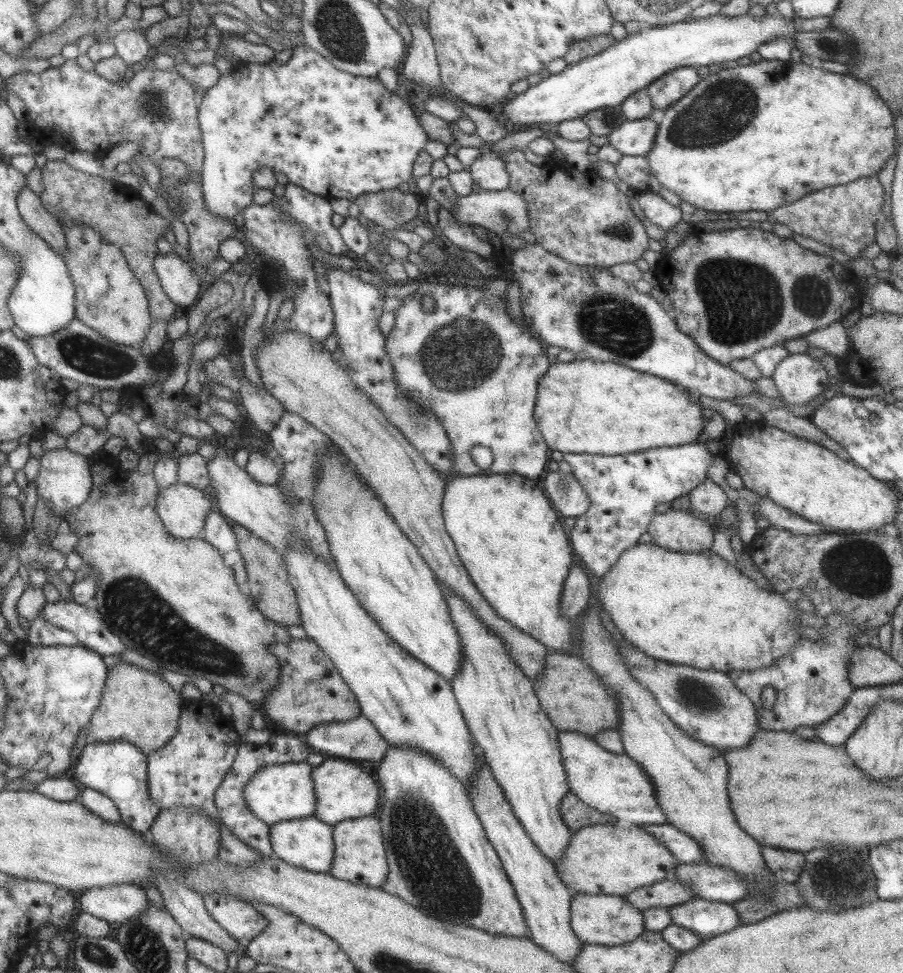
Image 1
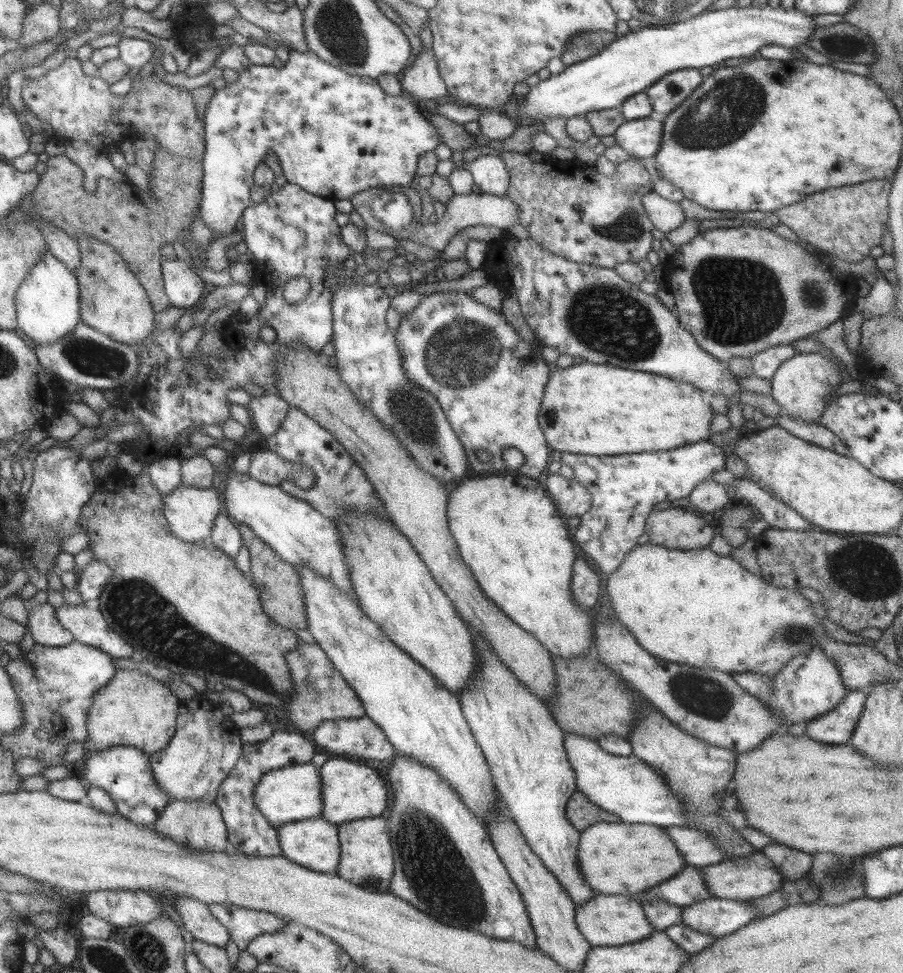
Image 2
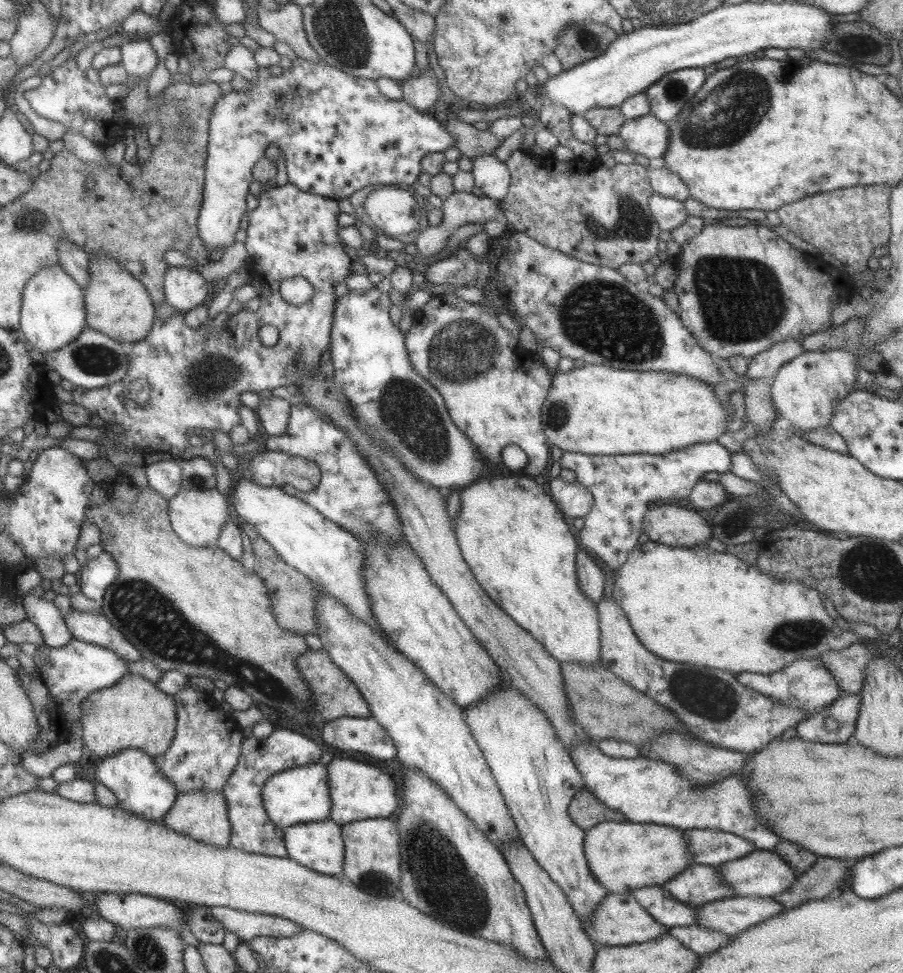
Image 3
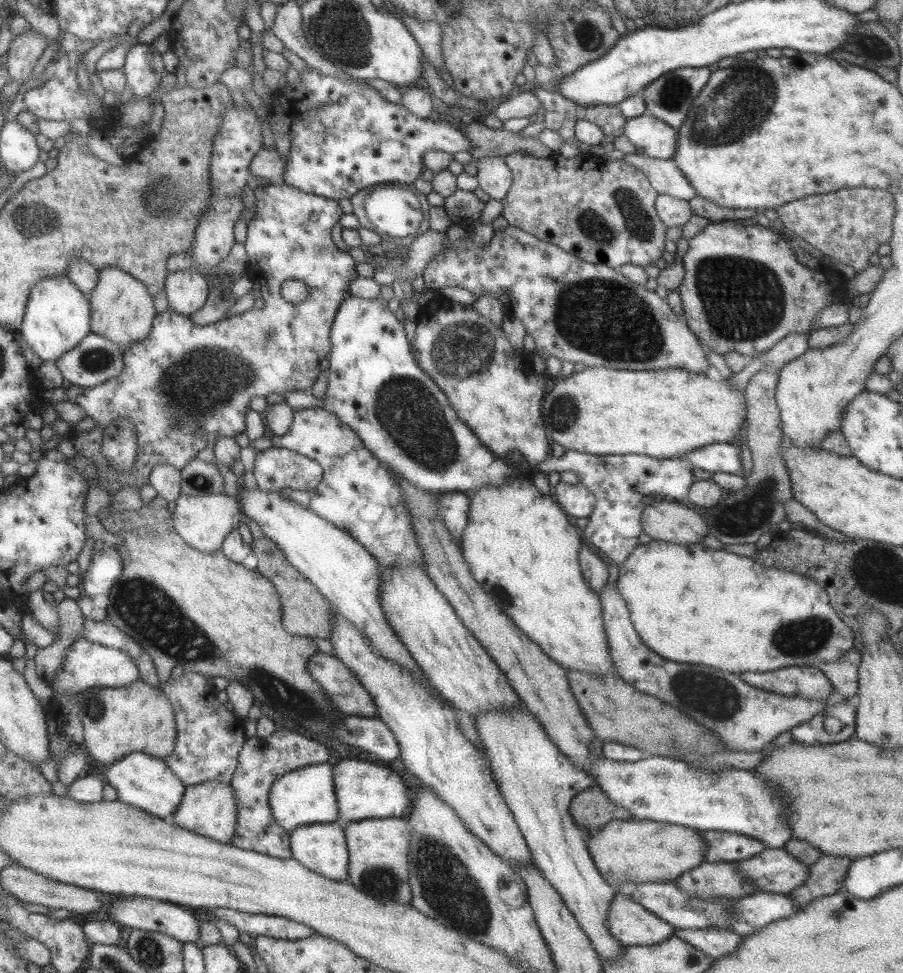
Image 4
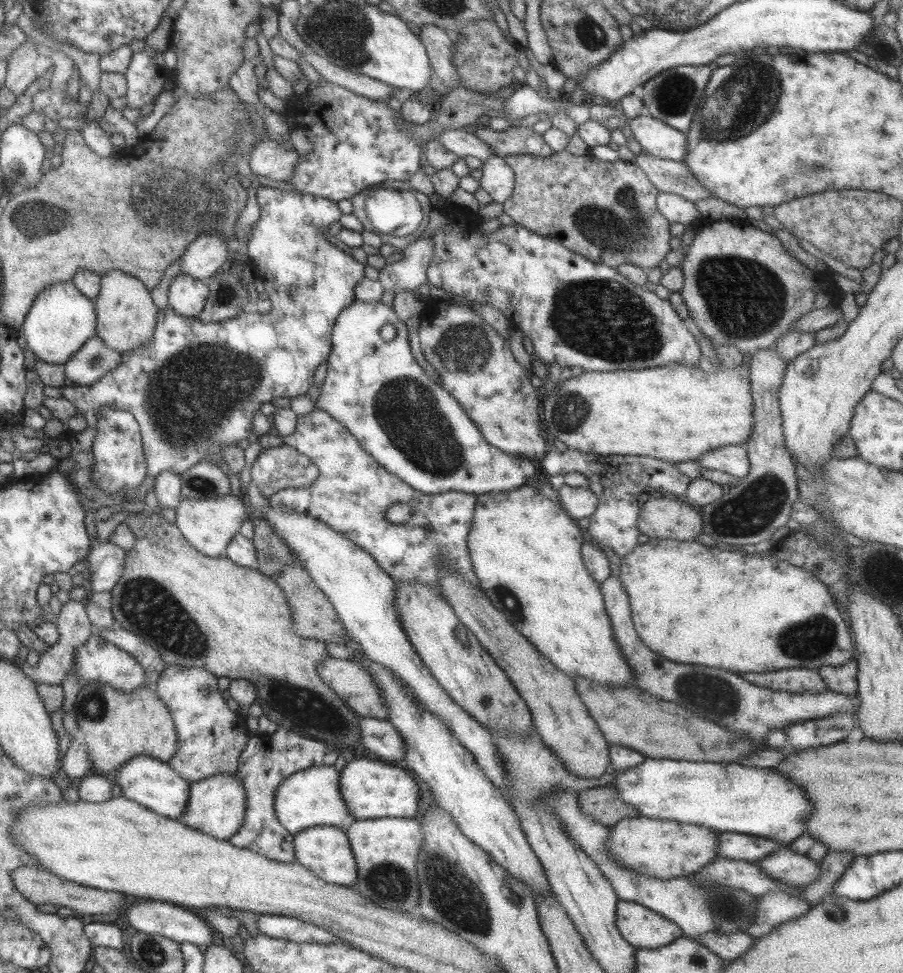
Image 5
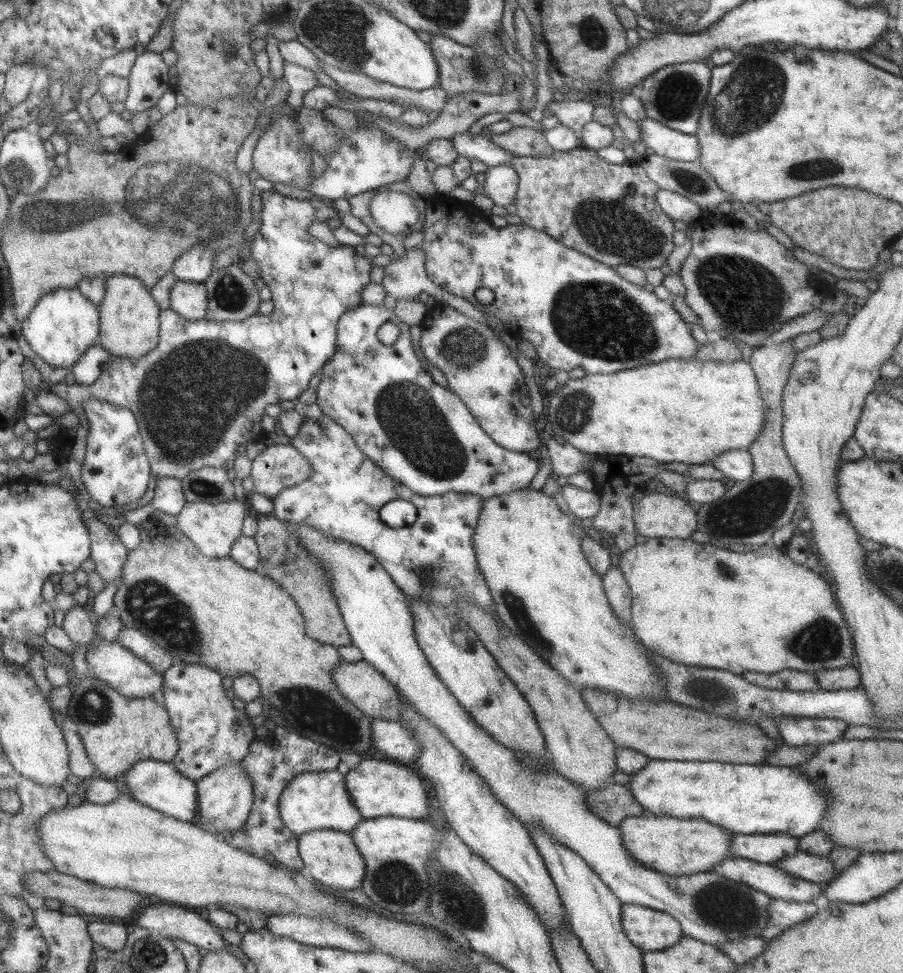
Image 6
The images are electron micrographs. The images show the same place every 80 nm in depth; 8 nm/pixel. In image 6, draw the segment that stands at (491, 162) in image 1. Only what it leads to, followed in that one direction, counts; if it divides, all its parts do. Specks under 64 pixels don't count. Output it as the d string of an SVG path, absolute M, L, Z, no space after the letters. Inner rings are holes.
M511 165L487 167L482 188L497 206L506 207L517 192L517 175Z

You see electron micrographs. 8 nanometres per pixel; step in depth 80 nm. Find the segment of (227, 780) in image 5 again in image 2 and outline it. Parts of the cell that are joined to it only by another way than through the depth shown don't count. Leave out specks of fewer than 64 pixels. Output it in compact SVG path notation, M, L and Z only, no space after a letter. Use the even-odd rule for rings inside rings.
M173 801L161 811L153 828L157 835L169 837L181 846L198 852L224 852L227 850L227 828L215 801Z

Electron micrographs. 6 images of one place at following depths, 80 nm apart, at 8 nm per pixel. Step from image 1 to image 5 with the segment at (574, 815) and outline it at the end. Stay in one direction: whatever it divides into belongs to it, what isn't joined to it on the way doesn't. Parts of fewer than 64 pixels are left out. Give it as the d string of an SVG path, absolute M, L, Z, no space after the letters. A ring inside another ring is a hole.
M611 785L594 787L579 792L578 807L581 814L611 828L623 818L640 816L637 810L620 798L617 789Z

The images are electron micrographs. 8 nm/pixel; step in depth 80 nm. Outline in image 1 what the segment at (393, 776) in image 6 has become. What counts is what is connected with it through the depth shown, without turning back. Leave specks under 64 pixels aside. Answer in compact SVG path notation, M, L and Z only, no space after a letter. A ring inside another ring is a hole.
M331 757L323 760L311 770L311 783L315 795L314 818L331 826L348 819L371 816L380 799L381 791L377 782L367 772L363 772L361 766L347 759Z

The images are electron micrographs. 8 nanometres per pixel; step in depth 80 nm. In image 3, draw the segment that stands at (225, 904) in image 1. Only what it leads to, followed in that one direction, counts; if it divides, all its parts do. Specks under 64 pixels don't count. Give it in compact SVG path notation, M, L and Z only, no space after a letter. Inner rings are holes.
M210 907L209 912L225 930L232 932L239 939L239 943L247 944L253 937L291 936L302 929L289 919L268 914L248 913L227 907Z

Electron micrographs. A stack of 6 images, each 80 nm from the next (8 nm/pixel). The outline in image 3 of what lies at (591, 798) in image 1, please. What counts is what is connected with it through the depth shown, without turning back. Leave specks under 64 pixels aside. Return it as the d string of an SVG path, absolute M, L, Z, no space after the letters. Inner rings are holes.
M577 743L568 754L583 779L584 788L607 808L620 812L633 823L671 826L683 829L713 829L729 832L748 840L757 850L771 850L781 840L761 826L749 808L745 784L737 774L729 775L709 787L699 787L683 779L673 765L661 760L611 758L598 749L597 743Z

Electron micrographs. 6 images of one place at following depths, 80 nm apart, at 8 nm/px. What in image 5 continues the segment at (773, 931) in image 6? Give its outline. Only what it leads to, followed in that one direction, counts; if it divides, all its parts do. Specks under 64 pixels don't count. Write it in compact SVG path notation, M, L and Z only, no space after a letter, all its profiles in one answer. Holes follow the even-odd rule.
M767 892L756 899L754 919L746 928L746 932L757 939L767 934L781 922L793 920L795 917L806 913L809 907L811 906L802 898Z

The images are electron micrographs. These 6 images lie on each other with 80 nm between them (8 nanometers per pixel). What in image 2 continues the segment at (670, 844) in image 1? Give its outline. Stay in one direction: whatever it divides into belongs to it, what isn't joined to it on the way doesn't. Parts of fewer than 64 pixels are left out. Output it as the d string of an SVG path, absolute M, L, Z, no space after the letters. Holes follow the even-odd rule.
M675 826L663 827L663 831L674 842L684 865L704 867L725 860L724 852L710 834Z

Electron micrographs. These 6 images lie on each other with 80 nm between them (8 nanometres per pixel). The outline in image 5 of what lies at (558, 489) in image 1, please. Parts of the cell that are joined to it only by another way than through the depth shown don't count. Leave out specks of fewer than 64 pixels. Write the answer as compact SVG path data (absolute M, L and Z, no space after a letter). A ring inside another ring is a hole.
M562 485L558 490L560 506L574 520L587 518L597 508L597 497L588 489Z

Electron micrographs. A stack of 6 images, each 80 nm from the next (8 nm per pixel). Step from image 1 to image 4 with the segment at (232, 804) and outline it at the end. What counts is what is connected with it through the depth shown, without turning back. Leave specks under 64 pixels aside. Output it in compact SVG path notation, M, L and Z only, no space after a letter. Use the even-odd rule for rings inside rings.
M286 728L273 731L267 738L246 738L239 751L238 764L231 781L233 795L237 801L237 828L232 843L237 848L252 850L273 858L289 858L289 834L275 823L270 813L267 804L269 788L277 778L291 770L327 763L325 760L329 754L331 752L323 744Z

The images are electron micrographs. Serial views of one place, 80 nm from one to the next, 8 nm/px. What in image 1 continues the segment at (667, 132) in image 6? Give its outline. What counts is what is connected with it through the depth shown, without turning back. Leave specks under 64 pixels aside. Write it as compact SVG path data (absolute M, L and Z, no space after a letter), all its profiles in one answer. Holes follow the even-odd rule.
M649 117L639 120L625 119L606 138L608 144L625 156L645 156L651 148L656 133L656 124Z

